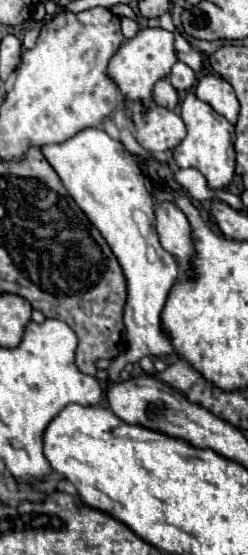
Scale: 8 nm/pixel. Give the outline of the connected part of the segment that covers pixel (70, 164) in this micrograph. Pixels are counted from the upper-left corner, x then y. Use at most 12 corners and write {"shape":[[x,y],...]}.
{"shape":[[102,128],[42,146],[126,278],[112,360],[174,352],[160,312],[180,266],[132,154]]}

